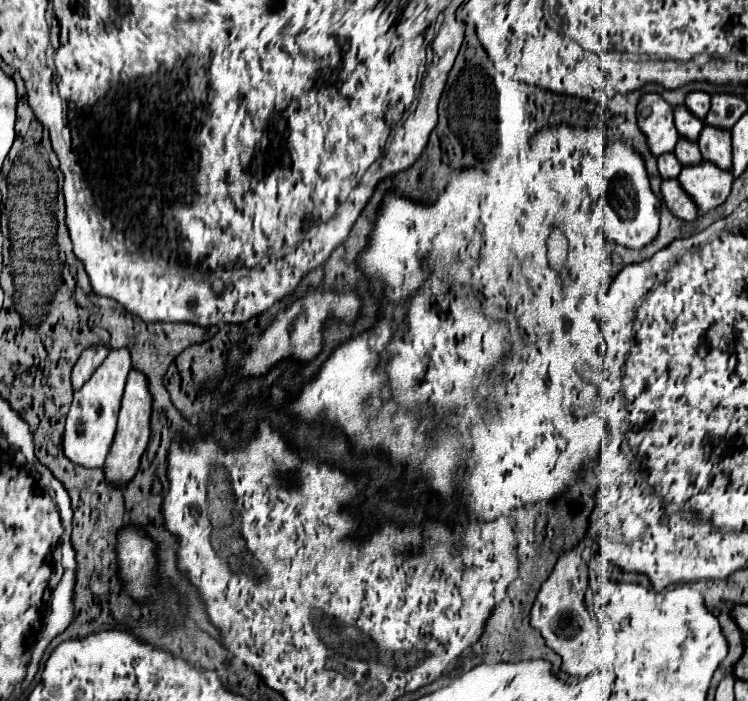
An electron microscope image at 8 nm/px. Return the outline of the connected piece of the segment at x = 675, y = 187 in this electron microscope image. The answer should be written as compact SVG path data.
M662 180L660 192L662 192L662 200L664 200L666 208L672 212L672 216L676 216L684 222L696 220L696 206L692 206L692 202L688 202L688 194L684 194L684 190L680 190L680 184L676 180Z

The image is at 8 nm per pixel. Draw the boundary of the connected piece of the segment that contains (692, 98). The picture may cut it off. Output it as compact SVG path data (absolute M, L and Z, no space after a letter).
M692 92L686 98L686 106L692 114L696 114L696 118L704 120L710 110L710 96L706 92Z

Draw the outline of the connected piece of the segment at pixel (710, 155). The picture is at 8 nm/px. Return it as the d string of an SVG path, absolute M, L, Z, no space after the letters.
M704 126L698 148L706 162L712 162L720 170L732 170L732 146L730 146L728 130L712 130L712 126Z

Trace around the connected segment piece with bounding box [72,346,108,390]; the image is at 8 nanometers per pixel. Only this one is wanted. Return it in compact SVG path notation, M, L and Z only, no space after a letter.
M90 346L88 350L84 350L84 354L78 358L72 370L72 388L80 390L90 380L90 376L96 372L96 368L104 362L106 356L108 356L106 346Z

